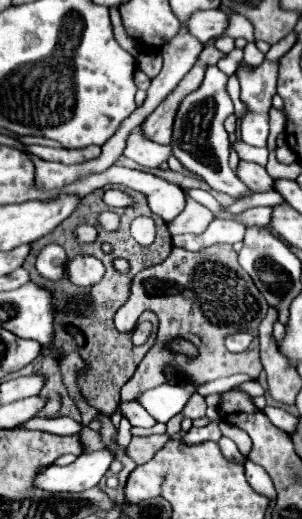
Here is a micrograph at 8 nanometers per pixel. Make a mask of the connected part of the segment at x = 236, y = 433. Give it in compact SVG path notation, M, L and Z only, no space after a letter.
M222 422L222 434L224 434L224 436L228 436L228 438L232 438L232 440L236 442L236 446L238 446L240 454L242 454L244 458L248 458L248 452L252 450L252 440L250 440L250 436L248 436L244 430L234 428L234 426L230 426L230 424Z

